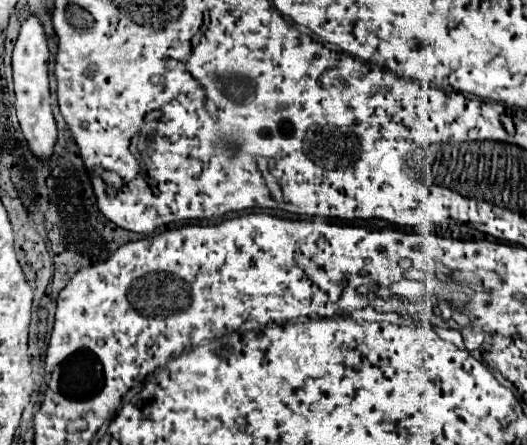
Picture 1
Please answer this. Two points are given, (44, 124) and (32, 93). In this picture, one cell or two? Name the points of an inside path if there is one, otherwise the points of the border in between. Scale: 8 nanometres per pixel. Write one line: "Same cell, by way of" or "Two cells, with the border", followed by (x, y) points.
Same cell, by way of (42, 116)

